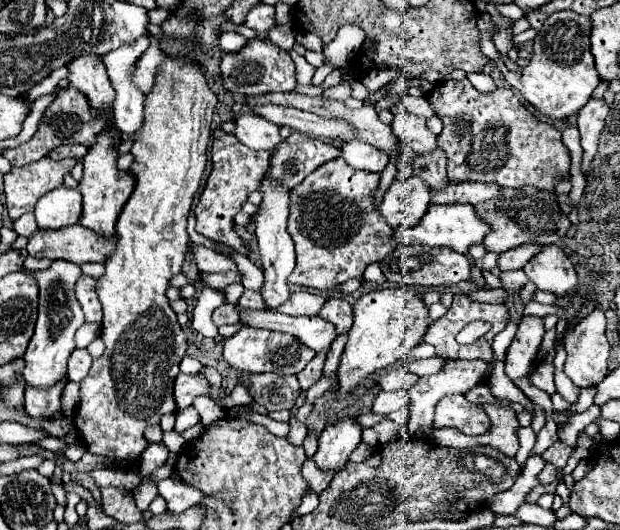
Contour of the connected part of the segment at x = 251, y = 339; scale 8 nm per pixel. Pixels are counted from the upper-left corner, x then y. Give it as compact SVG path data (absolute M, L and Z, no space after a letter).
M244 326L240 332L236 332L232 338L224 340L224 360L240 370L240 372L276 372L276 374L298 374L304 370L304 366L314 358L316 352L300 344L290 334L282 332L270 332L270 330L258 330L252 326Z

